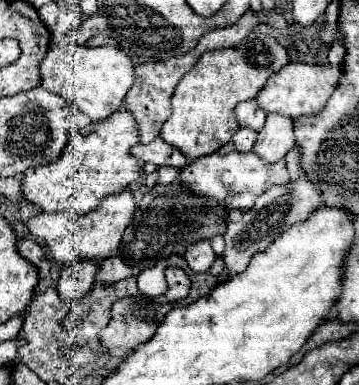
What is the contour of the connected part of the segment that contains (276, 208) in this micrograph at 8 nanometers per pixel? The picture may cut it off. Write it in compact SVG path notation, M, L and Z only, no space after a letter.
M303 171L295 181L269 187L255 201L253 209L249 209L241 215L241 221L229 221L227 223L227 231L223 235L225 243L227 243L225 253L223 253L223 261L225 261L225 267L229 269L229 273L237 275L237 273L245 271L253 253L271 245L273 239L277 235L281 235L289 225L293 225L297 221L305 221L315 209L319 209L323 205L323 203L319 203L319 199L321 199L321 189Z

